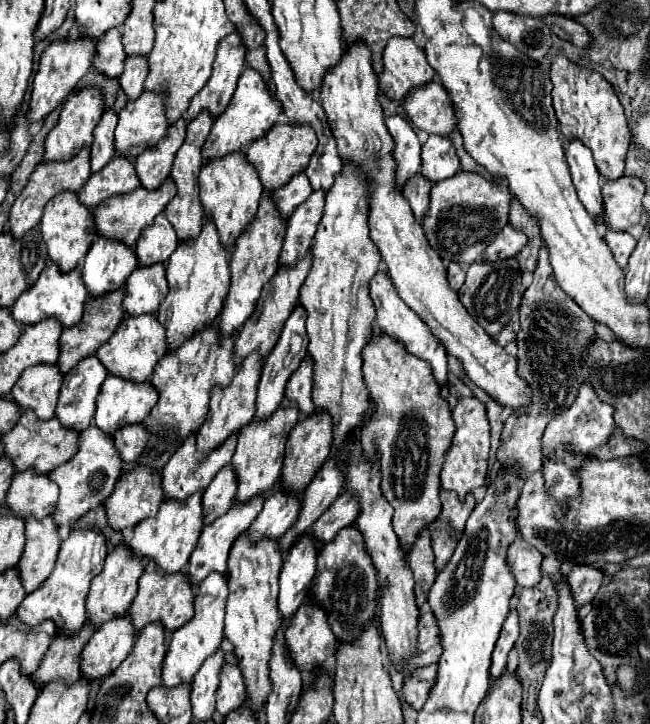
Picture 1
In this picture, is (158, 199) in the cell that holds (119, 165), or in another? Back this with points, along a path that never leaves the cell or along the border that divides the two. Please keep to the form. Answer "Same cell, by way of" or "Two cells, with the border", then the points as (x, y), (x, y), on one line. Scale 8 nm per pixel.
Two cells, with the border (92, 209), (96, 205), (102, 204), (107, 198), (132, 192), (135, 188), (139, 188), (140, 185)

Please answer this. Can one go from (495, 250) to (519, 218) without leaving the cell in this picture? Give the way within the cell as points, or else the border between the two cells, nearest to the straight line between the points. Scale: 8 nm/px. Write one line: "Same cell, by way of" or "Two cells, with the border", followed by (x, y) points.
Two cells, with the border (512, 197), (509, 210), (509, 224), (512, 227), (524, 230), (528, 236), (528, 244), (524, 245), (523, 250), (519, 252), (517, 257)

